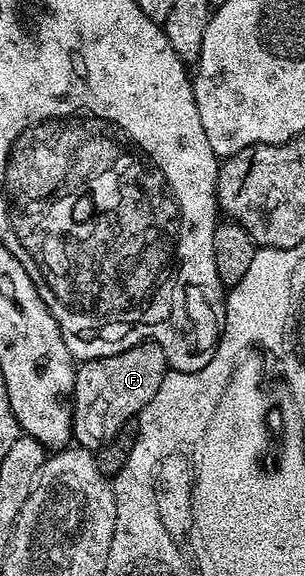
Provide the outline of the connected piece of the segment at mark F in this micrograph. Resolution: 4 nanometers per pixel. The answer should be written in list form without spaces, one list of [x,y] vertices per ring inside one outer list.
[[[142,341],[139,345],[128,345],[119,353],[101,359],[82,362],[75,371],[75,394],[71,397],[71,429],[73,441],[80,449],[98,451],[114,441],[128,428],[127,421],[134,422],[140,411],[157,395],[161,379],[169,372],[165,351],[155,341]]]

